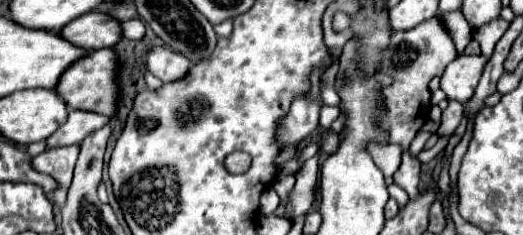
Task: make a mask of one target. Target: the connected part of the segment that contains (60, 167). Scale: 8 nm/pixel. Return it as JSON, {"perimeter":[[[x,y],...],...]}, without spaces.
{"perimeter":[[[67,145],[67,147],[47,147],[47,151],[31,159],[37,171],[51,175],[57,181],[57,185],[61,185],[61,190],[56,190],[51,196],[51,201],[59,208],[65,203],[77,155],[79,145]]]}

